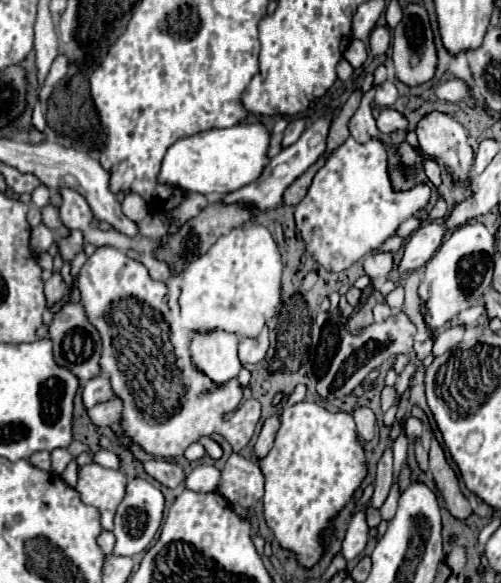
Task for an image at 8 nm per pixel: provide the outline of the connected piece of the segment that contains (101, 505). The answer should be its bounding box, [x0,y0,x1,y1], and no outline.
[76,462,126,530]

